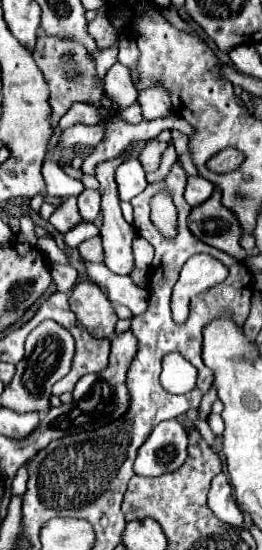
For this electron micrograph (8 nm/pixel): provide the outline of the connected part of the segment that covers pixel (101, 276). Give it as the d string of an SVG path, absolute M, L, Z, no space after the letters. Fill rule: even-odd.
M85 261L83 265L87 269L89 279L93 283L97 283L97 285L107 289L109 299L115 299L115 303L127 305L133 315L141 315L143 313L143 309L147 307L147 299L149 299L149 291L147 289L135 285L129 275L115 275L103 263Z

